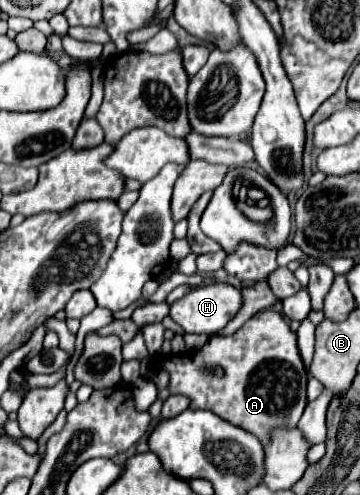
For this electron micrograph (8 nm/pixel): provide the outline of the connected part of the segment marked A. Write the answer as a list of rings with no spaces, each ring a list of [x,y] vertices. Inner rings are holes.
[[[265,309],[255,313],[235,335],[229,337],[211,337],[201,351],[191,351],[185,355],[169,355],[161,363],[163,369],[169,371],[171,393],[183,393],[191,397],[191,409],[205,409],[215,413],[217,417],[229,421],[235,427],[241,427],[253,433],[259,441],[267,443],[269,433],[275,427],[295,427],[301,419],[301,413],[307,405],[305,389],[307,389],[307,371],[303,369],[303,361],[297,349],[297,335],[291,333],[287,321],[281,313],[273,309]],[[221,367],[225,371],[223,377],[215,377],[209,369]]]

